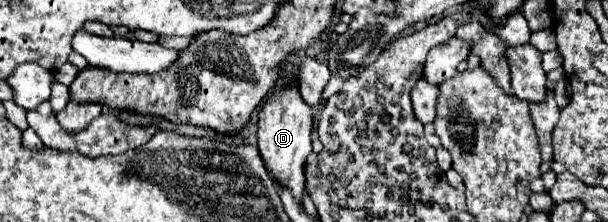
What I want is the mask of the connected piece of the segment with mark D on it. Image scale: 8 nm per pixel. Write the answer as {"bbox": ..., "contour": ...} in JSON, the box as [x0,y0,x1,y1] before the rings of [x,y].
{"bbox":[258,85,312,201],"contour":[[[296,85],[284,87],[270,95],[258,113],[258,151],[266,163],[266,169],[286,185],[300,201],[304,193],[304,161],[312,153],[312,109],[300,97]]]}

